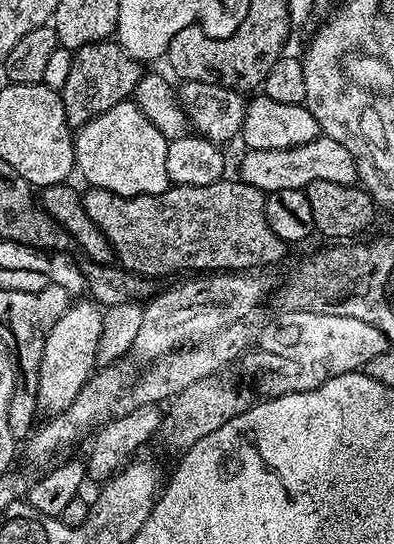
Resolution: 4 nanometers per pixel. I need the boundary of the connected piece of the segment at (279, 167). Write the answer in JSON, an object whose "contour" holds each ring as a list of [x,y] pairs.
{"contour":[[[320,136],[309,140],[309,144],[301,144],[297,148],[281,148],[280,150],[247,150],[239,162],[238,177],[253,188],[272,194],[285,188],[306,190],[309,184],[317,180],[329,180],[329,184],[356,185],[359,173],[355,167],[353,156],[345,152],[345,144],[337,144],[337,140]]]}

